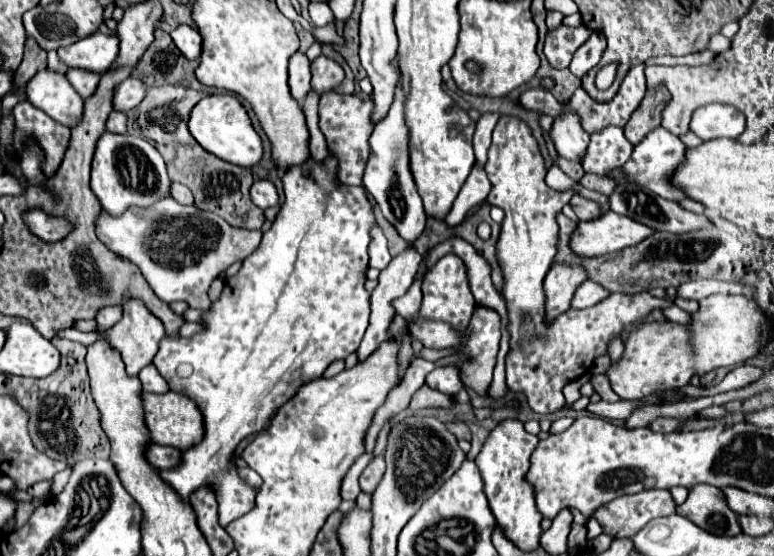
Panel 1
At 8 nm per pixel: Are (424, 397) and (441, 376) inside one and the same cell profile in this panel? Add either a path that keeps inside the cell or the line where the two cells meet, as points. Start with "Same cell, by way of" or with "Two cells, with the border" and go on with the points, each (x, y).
Two cells, with the border (425, 384), (428, 385), (430, 389), (435, 389), (436, 391), (440, 391), (440, 393), (445, 393), (446, 395), (453, 396)

